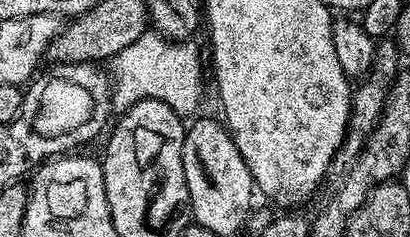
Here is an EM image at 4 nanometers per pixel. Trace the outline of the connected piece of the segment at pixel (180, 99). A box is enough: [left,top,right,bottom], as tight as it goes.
[113,31,205,119]

